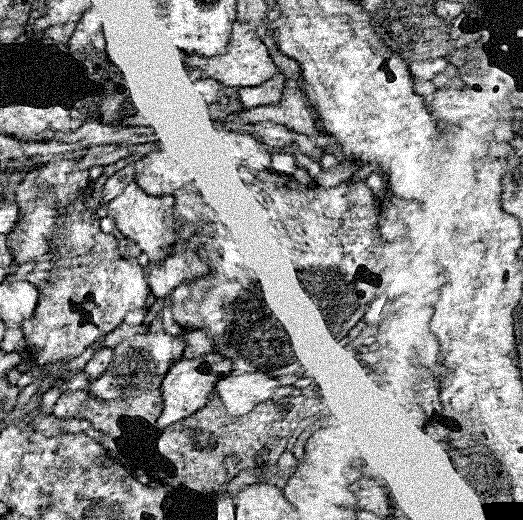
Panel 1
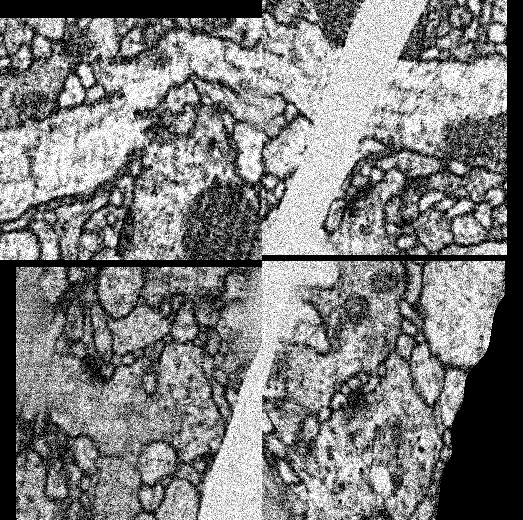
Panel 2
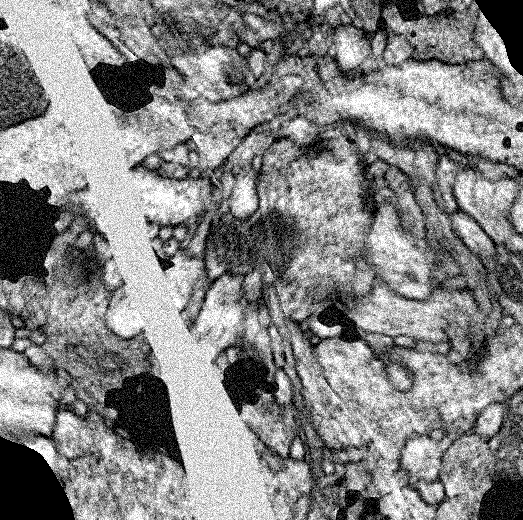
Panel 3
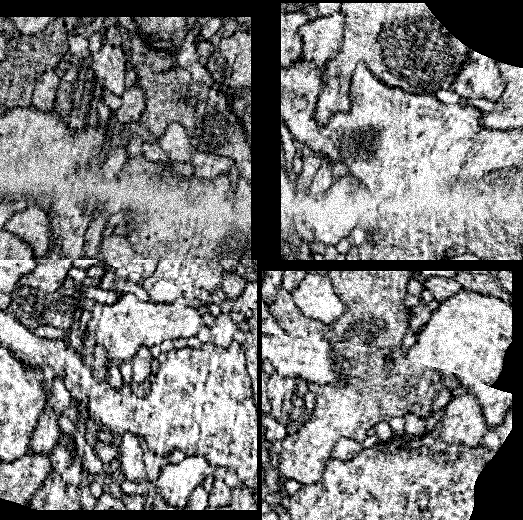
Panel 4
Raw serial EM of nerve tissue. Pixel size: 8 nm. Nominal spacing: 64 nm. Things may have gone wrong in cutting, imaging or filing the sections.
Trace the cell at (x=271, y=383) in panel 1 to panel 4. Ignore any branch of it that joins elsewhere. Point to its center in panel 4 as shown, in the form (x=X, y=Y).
(x=315, y=298)

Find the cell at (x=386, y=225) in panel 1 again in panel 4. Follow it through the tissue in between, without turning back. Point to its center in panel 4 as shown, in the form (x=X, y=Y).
(x=206, y=165)

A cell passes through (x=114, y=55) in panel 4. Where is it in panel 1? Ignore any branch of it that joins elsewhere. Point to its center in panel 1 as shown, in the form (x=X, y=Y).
(x=456, y=102)

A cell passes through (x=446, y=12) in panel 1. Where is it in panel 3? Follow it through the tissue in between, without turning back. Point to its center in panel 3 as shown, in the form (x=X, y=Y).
(x=431, y=3)

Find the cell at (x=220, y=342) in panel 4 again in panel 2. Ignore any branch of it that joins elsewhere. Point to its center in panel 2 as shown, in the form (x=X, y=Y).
(x=185, y=327)

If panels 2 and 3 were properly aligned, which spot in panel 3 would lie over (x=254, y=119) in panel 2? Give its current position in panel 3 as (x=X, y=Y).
(x=233, y=163)

